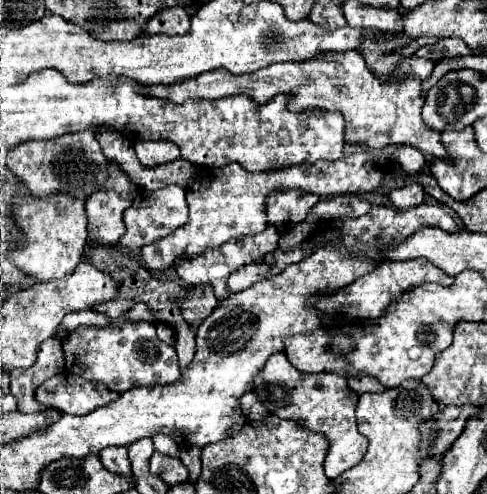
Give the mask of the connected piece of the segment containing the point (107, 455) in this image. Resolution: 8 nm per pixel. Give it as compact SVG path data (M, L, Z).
M110 446L104 448L99 453L100 460L102 460L102 466L108 470L108 472L114 472L114 474L124 474L124 476L130 476L130 460L128 460L128 451L126 446Z

